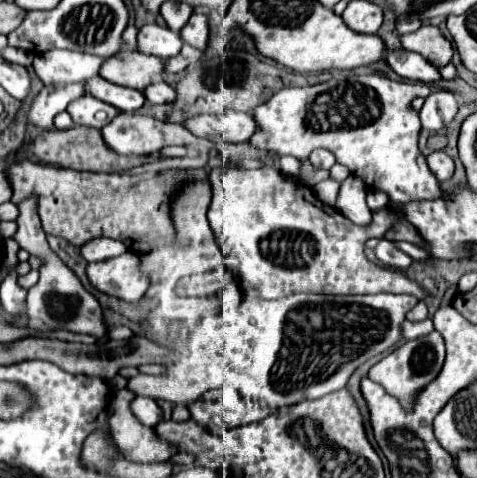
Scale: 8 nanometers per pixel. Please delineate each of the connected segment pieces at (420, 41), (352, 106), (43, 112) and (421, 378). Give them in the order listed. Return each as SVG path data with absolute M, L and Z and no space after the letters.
M423 25L421 29L417 29L415 33L403 35L401 37L401 45L407 51L415 51L421 57L425 57L429 63L433 63L435 67L445 67L447 63L451 63L451 55L453 55L453 47L451 43L443 37L443 33L439 31L439 27L433 25Z
M351 75L341 81L329 79L309 87L283 87L267 103L253 111L253 117L259 123L259 133L251 137L251 145L275 151L277 155L293 155L301 161L305 161L313 149L329 149L337 157L337 163L349 167L353 175L361 177L369 185L369 189L387 193L391 205L407 205L411 201L427 199L449 199L447 191L441 189L437 177L431 173L425 157L417 147L421 123L417 111L409 107L411 99L427 97L433 91L439 89L423 83L399 83L381 75Z
M79 81L73 85L47 85L41 89L41 93L35 97L31 109L29 109L29 123L39 125L43 129L53 127L53 117L67 109L71 101L77 97L87 95L85 89L87 81Z
M433 331L427 337L419 337L415 341L403 343L399 349L383 357L375 367L371 367L369 379L383 385L387 393L395 395L405 409L413 409L417 401L417 393L421 393L421 389L425 389L425 385L429 385L429 381L433 381L433 377L441 373L443 361L445 361L445 341L437 331Z

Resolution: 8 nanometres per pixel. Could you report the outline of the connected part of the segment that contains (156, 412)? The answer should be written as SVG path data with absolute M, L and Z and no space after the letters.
M135 397L131 401L131 411L143 425L149 425L149 427L155 427L163 415L159 405L151 397Z

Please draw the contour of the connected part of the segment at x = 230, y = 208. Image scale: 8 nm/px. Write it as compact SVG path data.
M215 167L209 179L213 183L213 203L207 217L225 255L225 267L235 269L235 275L261 291L263 299L281 299L293 293L367 295L383 291L425 297L415 281L371 263L363 253L367 239L385 237L395 221L393 211L375 211L367 227L353 225L335 207L319 201L309 187L285 179L275 167Z

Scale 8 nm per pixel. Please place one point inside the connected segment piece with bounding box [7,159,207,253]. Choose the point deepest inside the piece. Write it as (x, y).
(79, 205)

